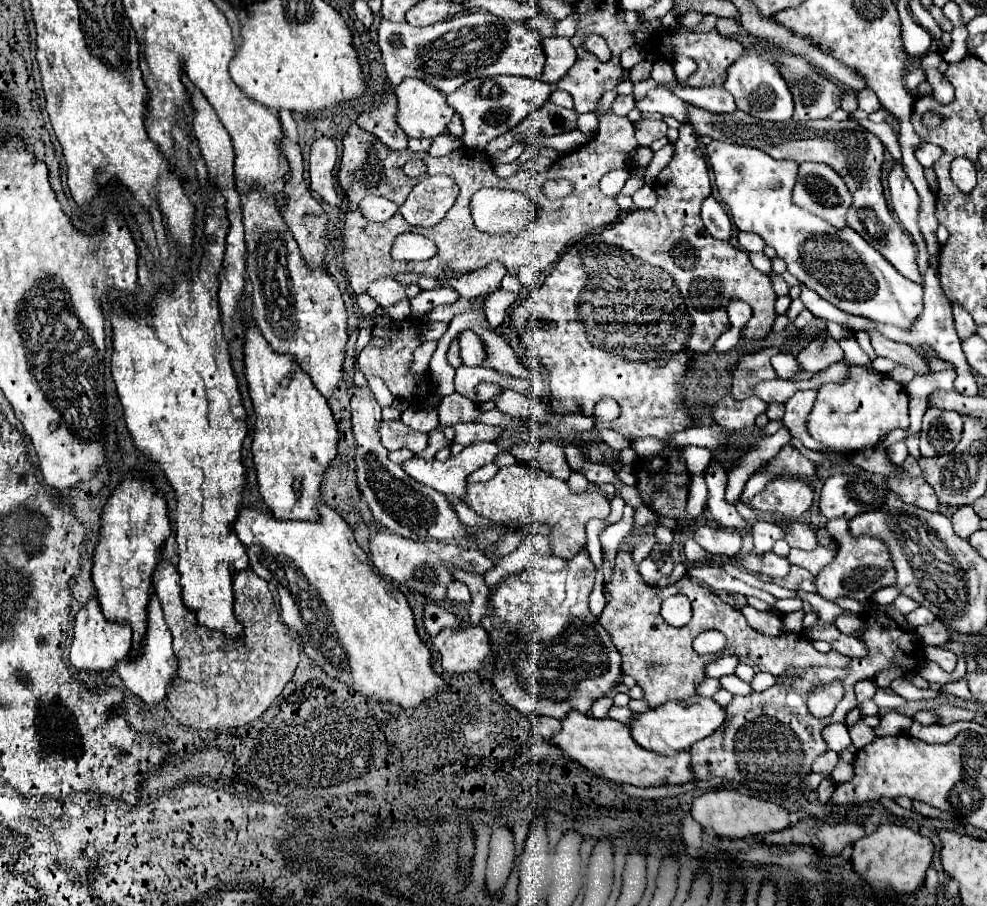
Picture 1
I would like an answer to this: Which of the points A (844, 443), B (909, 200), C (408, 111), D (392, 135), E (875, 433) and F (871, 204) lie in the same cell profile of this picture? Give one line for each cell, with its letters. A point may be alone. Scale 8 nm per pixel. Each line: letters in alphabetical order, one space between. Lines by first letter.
A E
B
C
D
F

